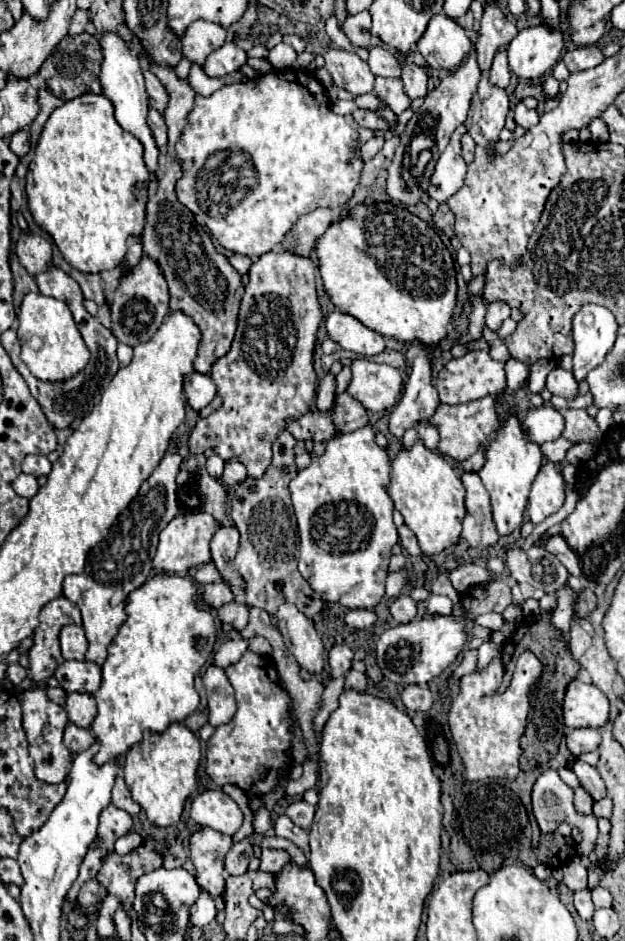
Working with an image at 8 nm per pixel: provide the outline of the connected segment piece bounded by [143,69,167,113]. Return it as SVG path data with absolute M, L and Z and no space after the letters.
M143 69L143 77L145 77L145 85L147 85L149 105L155 107L159 113L163 113L165 107L167 107L167 91L165 91L165 87L161 85L161 81L149 69Z

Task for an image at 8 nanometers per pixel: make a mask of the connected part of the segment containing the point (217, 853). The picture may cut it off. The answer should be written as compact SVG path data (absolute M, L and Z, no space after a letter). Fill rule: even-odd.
M203 827L189 839L189 855L197 869L197 883L209 891L217 901L225 891L223 859L231 849L231 837L215 829Z

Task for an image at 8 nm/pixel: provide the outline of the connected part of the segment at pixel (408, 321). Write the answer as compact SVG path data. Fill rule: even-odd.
M391 201L359 203L347 209L345 217L331 221L327 231L315 241L315 257L331 303L339 311L359 319L365 327L397 341L423 341L427 347L435 347L447 337L445 327L451 321L457 297L455 265L439 235L417 215Z

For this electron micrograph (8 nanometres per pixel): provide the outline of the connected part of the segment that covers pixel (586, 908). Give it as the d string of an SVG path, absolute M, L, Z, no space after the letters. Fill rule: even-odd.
M587 889L575 893L575 909L577 909L579 917L585 919L585 921L589 921L593 917L595 907L593 907L593 901L591 901L591 893Z

